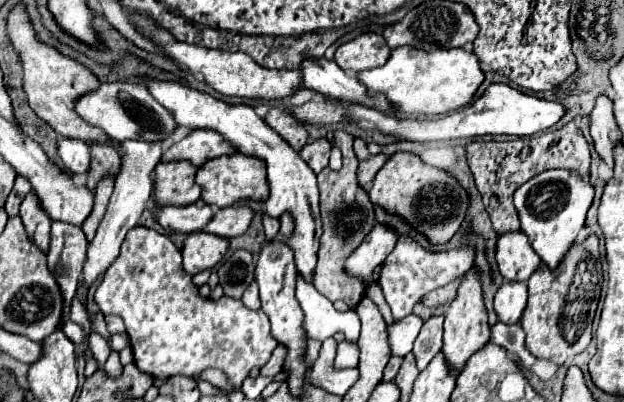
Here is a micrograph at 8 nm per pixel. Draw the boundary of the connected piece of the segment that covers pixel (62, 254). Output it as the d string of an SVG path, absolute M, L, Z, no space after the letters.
M53 221L47 261L63 291L65 299L63 321L67 321L67 307L71 305L71 299L77 291L77 283L81 279L85 251L87 251L87 239L81 227L63 221Z

